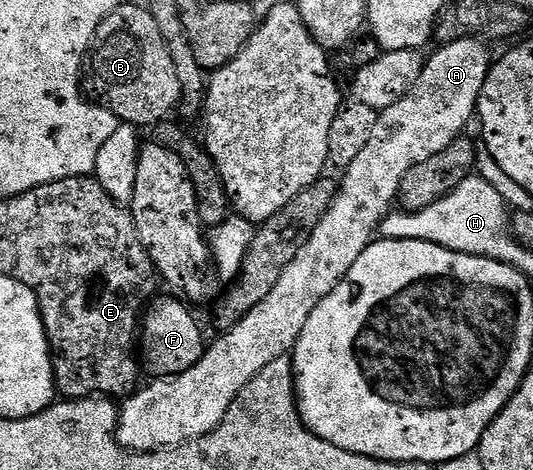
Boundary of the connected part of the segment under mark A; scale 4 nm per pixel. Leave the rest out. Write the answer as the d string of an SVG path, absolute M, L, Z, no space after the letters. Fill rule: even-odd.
M465 37L440 45L436 49L438 52L426 59L425 69L421 71L419 82L415 82L413 89L402 100L395 102L395 106L380 109L375 130L371 130L371 142L367 142L359 158L355 158L355 162L344 169L342 176L345 177L340 177L337 197L331 210L323 214L323 222L319 222L315 234L311 234L287 270L283 270L279 282L275 282L275 290L271 290L271 294L267 294L267 298L263 298L263 302L259 302L259 306L255 306L255 310L251 310L234 328L222 331L221 337L206 347L203 358L199 358L191 370L178 376L154 379L154 384L134 391L120 405L115 435L122 448L130 452L159 452L187 444L190 440L200 440L221 425L231 402L235 402L243 386L259 375L263 366L271 366L275 358L292 353L315 306L319 306L319 302L323 302L323 298L327 298L327 294L339 286L351 266L359 262L359 254L363 254L363 250L367 250L367 246L373 243L381 221L398 199L403 178L407 178L412 168L427 162L427 158L447 150L447 146L454 144L464 133L461 131L468 126L469 119L474 119L483 82L495 63L495 56L489 53L488 47L490 45L480 37Z

